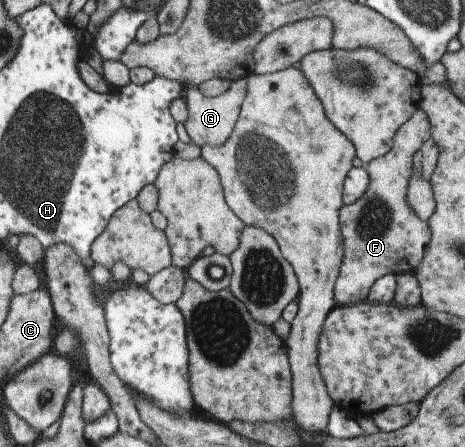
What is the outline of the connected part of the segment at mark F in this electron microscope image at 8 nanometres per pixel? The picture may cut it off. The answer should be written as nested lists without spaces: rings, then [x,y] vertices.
[[[420,108],[416,109],[416,112],[396,131],[392,148],[365,166],[369,176],[366,192],[354,202],[343,204],[340,207],[339,227],[343,236],[343,261],[334,289],[337,305],[350,306],[367,301],[373,282],[384,275],[415,272],[423,261],[432,233],[427,221],[423,221],[407,201],[408,185],[413,175],[412,156],[417,150],[422,151],[421,175],[430,182],[437,167],[439,146],[431,137],[431,124],[428,116]]]

